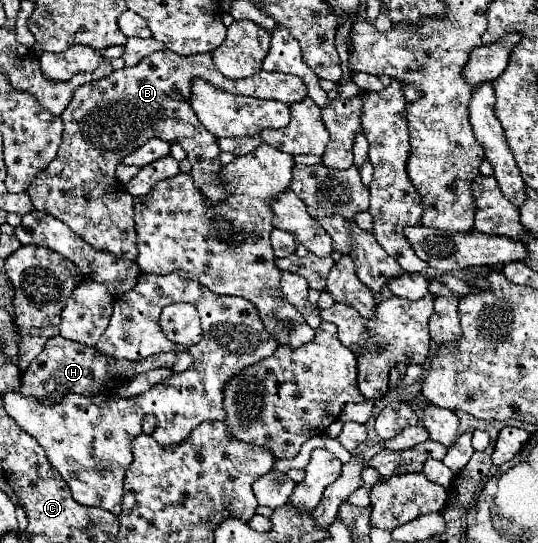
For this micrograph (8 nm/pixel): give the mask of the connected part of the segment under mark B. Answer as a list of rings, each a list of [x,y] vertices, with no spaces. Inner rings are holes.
[[[168,49],[158,51],[134,67],[112,71],[108,77],[76,89],[70,105],[60,115],[64,121],[64,133],[58,155],[32,179],[26,191],[34,207],[64,221],[92,247],[106,249],[122,259],[136,259],[134,203],[130,203],[132,197],[126,187],[122,187],[114,177],[114,169],[126,153],[138,149],[152,137],[182,145],[192,163],[190,175],[194,185],[200,187],[206,197],[206,207],[224,203],[228,191],[220,179],[222,163],[218,161],[218,141],[202,127],[190,107],[190,91],[196,77],[202,77],[228,93],[252,95],[258,99],[296,103],[308,97],[306,85],[296,75],[260,71],[246,79],[228,79],[214,67],[210,53],[180,57]]]

